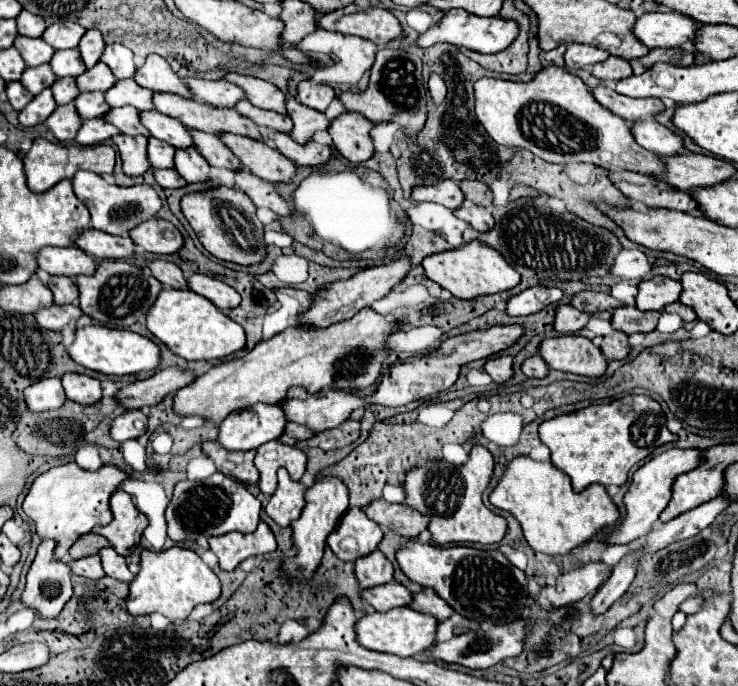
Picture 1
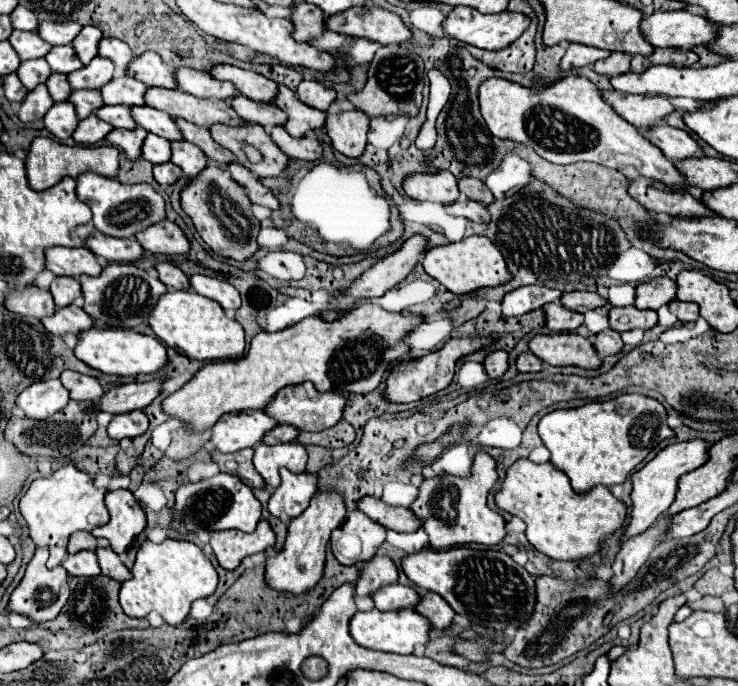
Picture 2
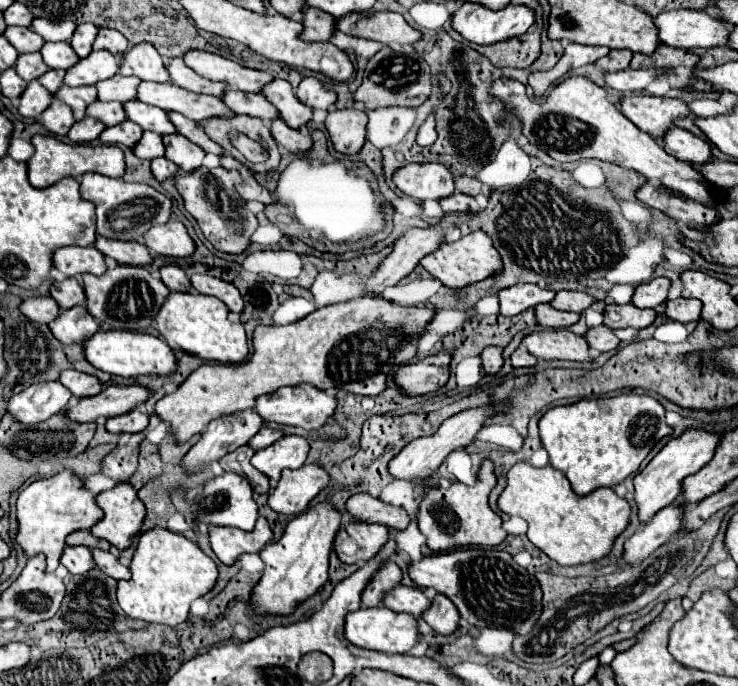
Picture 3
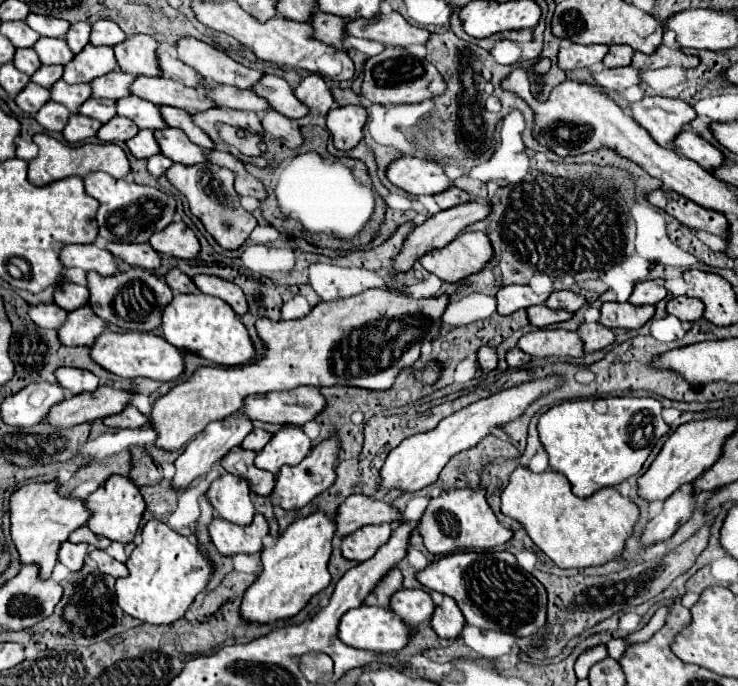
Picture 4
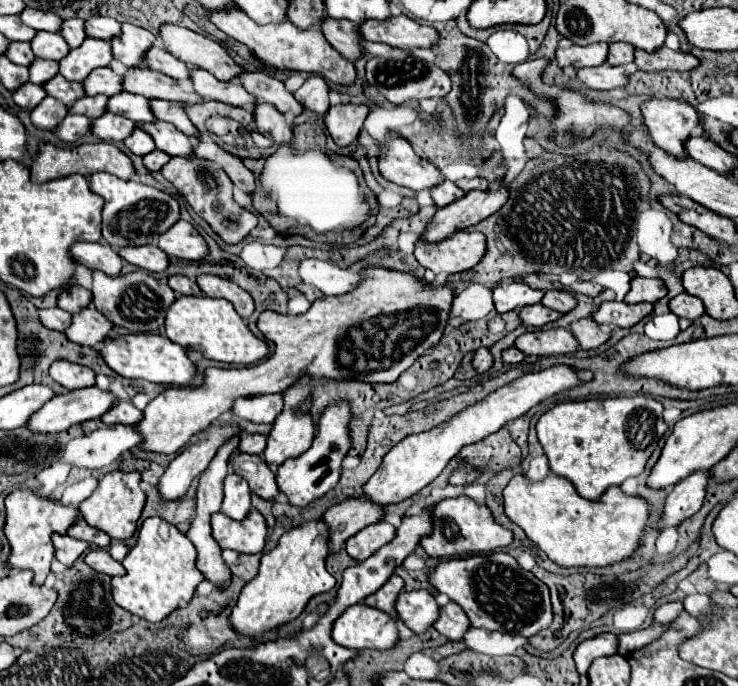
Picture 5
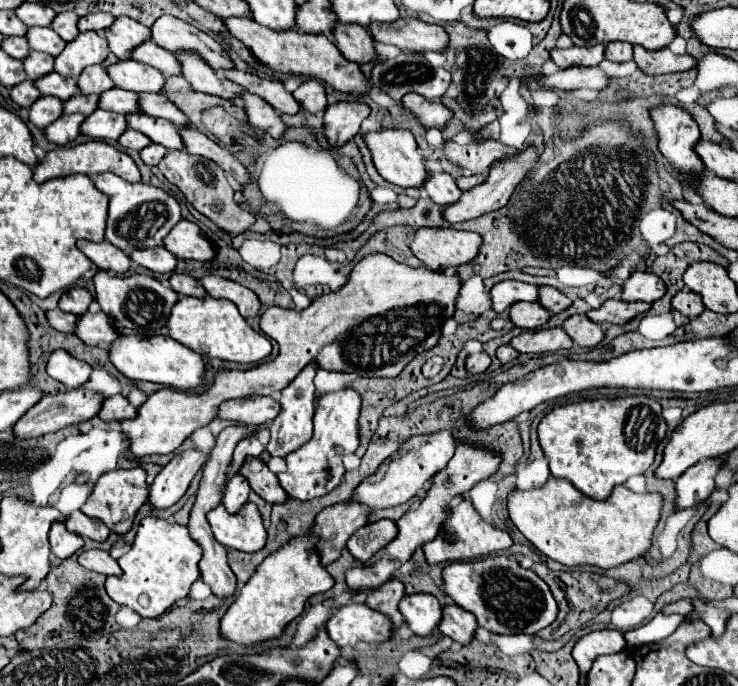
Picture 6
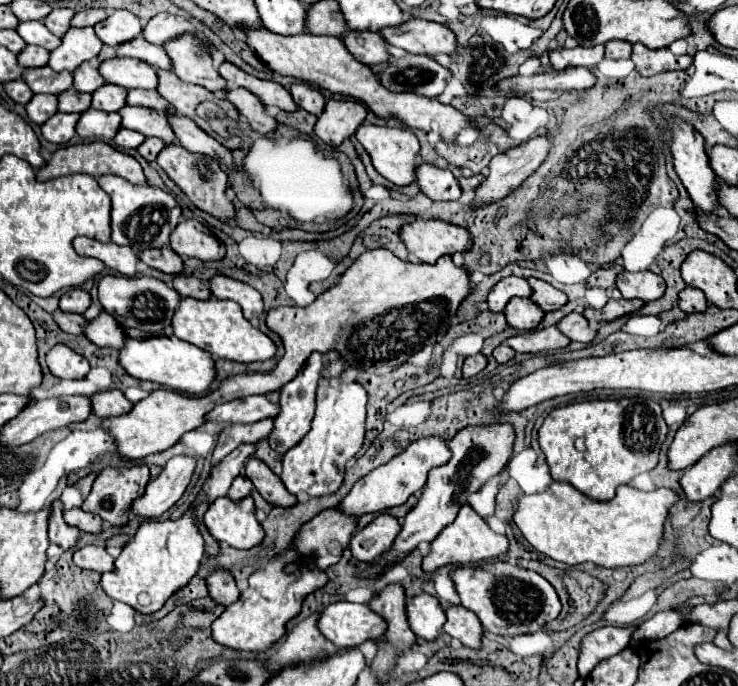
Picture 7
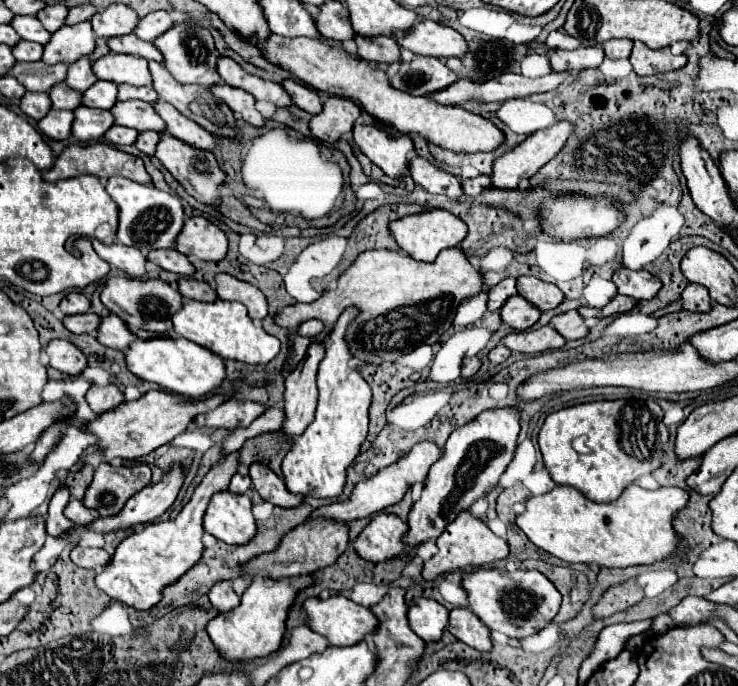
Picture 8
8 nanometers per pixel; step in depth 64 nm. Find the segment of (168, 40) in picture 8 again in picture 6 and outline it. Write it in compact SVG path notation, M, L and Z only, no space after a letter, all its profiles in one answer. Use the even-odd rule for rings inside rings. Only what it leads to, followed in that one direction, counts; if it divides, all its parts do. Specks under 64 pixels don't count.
M178 52L176 58L180 60L182 74L192 84L192 90L226 100L238 100L242 96L242 86L228 82L222 74L218 76L216 72L212 72L212 68L208 68L208 64L204 64L204 60L200 60L198 56L184 56L182 52Z

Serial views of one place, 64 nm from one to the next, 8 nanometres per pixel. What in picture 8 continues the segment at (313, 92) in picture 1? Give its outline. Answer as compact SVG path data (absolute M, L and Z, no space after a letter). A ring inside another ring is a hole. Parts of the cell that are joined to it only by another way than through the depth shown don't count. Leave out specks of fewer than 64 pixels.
M284 80L282 86L290 94L292 102L298 108L302 108L302 110L306 110L310 114L318 114L322 110L322 100L320 100L320 96L318 96L318 92L314 88L306 86L306 84L298 82L298 80Z

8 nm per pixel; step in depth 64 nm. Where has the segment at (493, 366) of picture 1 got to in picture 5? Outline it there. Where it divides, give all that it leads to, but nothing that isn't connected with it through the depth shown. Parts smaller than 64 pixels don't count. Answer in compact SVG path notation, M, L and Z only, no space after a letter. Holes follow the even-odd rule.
M478 348L474 352L474 360L472 360L472 366L478 370L478 372L486 372L490 366L492 366L494 358L492 358L492 352L488 348Z

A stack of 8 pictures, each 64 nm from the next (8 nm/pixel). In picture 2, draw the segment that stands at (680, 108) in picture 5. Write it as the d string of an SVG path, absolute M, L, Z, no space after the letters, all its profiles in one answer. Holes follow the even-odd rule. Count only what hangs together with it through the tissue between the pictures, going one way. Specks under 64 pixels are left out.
M604 90L602 98L638 130L660 124L662 118L674 110L674 106L664 96L628 96L624 92Z

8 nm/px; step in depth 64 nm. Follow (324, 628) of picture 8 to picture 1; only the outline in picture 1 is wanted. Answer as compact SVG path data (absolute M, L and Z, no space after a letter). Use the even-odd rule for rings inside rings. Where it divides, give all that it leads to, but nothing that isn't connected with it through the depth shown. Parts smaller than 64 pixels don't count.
M408 606L392 608L382 614L374 612L356 622L356 634L364 648L386 652L386 654L396 654L396 656L418 656L420 652L428 650L436 642L436 628L438 628L438 620L434 616L414 612Z

